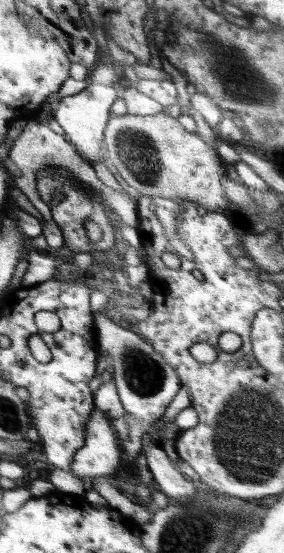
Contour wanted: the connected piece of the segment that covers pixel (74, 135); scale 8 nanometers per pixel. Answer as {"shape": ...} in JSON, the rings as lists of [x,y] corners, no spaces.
{"shape":[[[88,84],[80,93],[64,96],[53,110],[53,117],[64,129],[68,141],[88,157],[90,165],[93,165],[95,161],[101,161],[102,157],[106,159],[104,130],[110,118],[111,105],[116,98],[117,93],[112,86]]]}

